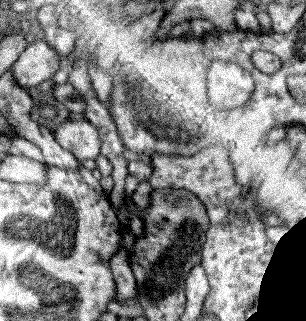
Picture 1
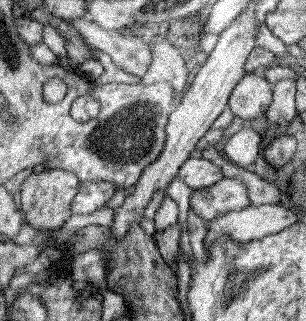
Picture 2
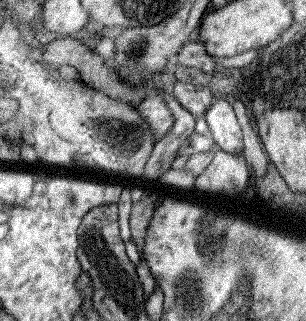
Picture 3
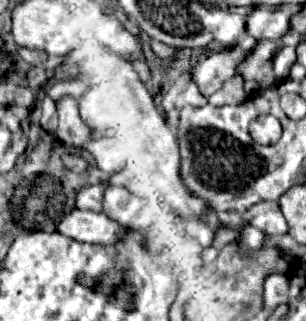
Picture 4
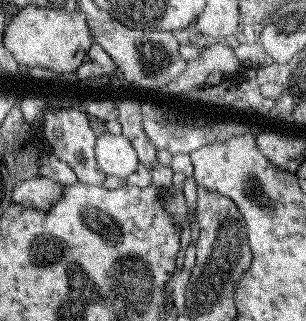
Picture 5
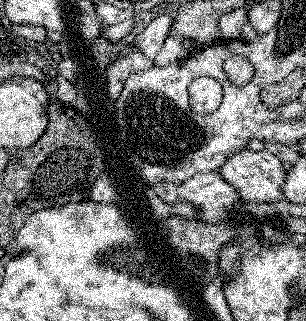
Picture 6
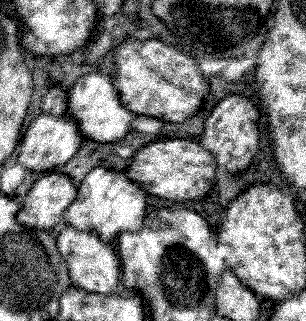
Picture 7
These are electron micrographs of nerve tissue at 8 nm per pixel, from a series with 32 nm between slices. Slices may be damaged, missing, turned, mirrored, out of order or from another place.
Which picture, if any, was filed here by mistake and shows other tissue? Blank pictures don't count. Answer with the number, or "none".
7

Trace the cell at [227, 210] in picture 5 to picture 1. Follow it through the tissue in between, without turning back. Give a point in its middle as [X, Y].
[180, 226]

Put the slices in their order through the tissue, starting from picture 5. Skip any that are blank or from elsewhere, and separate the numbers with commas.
5, 3, 1, 6, 4, 2

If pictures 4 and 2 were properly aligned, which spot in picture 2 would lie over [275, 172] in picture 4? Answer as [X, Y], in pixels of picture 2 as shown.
[79, 152]

